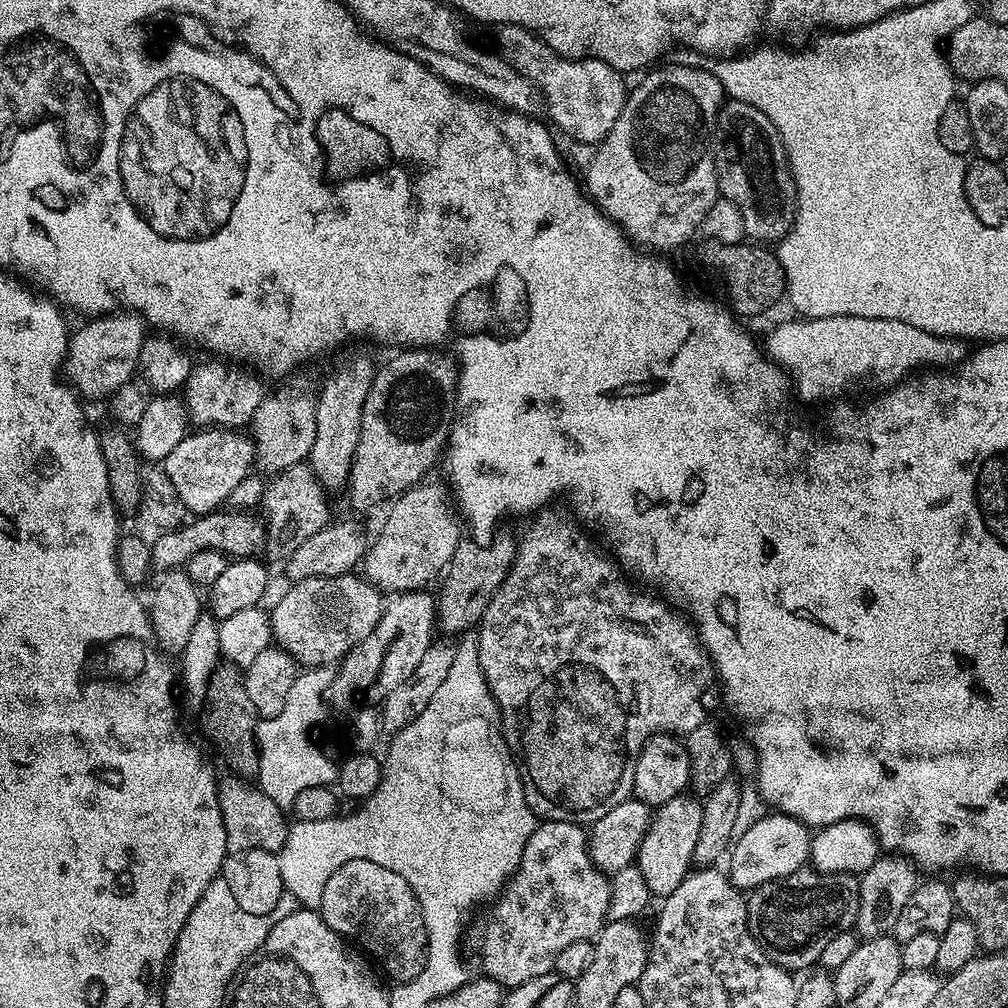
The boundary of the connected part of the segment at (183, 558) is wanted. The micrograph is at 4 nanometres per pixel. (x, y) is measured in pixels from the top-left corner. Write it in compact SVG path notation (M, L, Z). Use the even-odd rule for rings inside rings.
M217 510L197 515L171 530L164 530L157 540L151 541L153 569L167 570L187 565L188 559L204 548L223 552L229 558L255 557L259 553L256 551L266 544L266 525L259 515L252 515L256 514L248 510Z

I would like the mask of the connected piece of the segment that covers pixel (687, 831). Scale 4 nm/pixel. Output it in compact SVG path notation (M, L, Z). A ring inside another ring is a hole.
M691 795L675 796L661 808L655 809L653 822L636 851L634 863L642 870L648 891L653 897L663 898L678 890L693 867L694 846L698 846L698 830L702 830L704 805L695 795Z

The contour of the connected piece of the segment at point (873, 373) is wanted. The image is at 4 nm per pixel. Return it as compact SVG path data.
M894 318L795 319L782 321L769 334L766 356L787 372L795 395L797 392L804 400L828 400L831 396L840 396L859 380L892 386L925 366L940 370L943 364L959 365L966 356L963 339L935 336L926 330L918 330L918 326L910 326L910 322L898 322Z

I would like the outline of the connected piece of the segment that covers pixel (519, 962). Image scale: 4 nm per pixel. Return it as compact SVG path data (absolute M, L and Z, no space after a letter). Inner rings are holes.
M561 820L537 823L534 834L530 834L530 842L526 842L526 850L522 850L516 873L508 879L503 892L491 901L492 909L480 924L480 964L484 967L483 975L509 989L553 971L558 954L562 954L570 942L592 940L600 933L609 919L611 893L611 879L594 866L588 853L588 833L581 825Z

